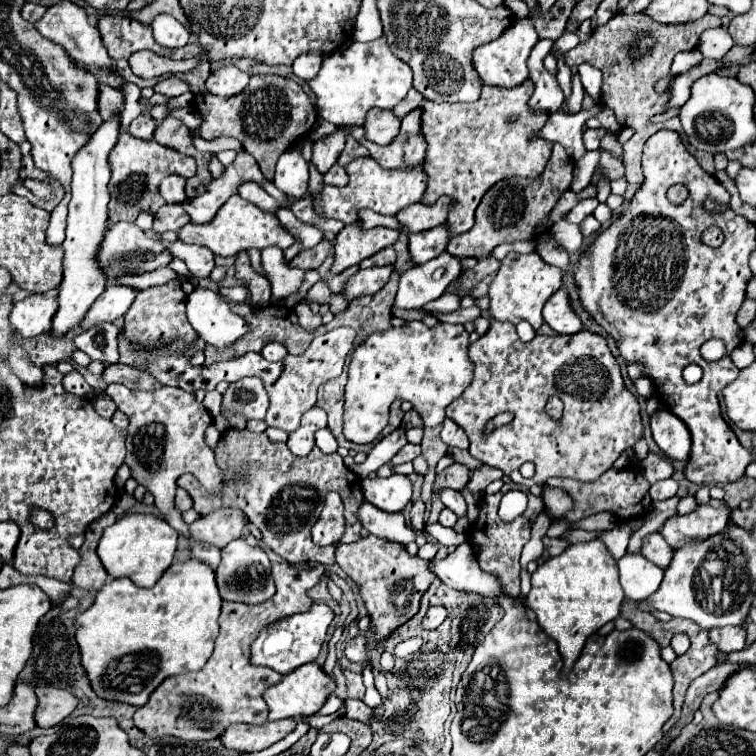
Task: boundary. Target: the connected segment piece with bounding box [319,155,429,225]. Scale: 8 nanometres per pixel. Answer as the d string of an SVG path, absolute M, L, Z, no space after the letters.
M371 155L355 157L351 163L345 165L345 171L349 175L347 187L333 189L331 185L323 185L323 189L319 193L323 215L331 217L331 219L339 219L345 225L353 223L361 209L373 209L381 215L395 215L403 207L421 201L421 197L427 189L427 181L429 181L423 165L401 167L401 169L385 169Z

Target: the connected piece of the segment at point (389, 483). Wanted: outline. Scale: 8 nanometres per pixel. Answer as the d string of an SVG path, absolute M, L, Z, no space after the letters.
M393 473L391 477L367 477L361 483L365 501L373 503L375 507L395 513L395 511L403 511L403 507L411 501L411 493L413 493L413 481L407 475L399 475Z

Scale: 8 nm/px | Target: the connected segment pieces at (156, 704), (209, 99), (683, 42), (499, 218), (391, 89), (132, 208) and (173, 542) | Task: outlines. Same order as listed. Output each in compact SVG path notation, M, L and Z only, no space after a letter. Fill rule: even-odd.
M273 563L275 595L265 603L247 605L225 601L219 619L219 637L215 641L215 651L197 673L183 673L167 677L149 697L149 701L139 707L133 715L135 725L145 731L149 737L175 735L189 741L207 741L217 739L233 723L253 723L263 725L269 715L269 707L263 699L263 693L281 681L281 673L269 667L255 667L251 663L251 643L257 639L257 633L267 625L285 619L293 613L309 611L313 599L307 591L321 579L325 573L323 565L313 569L297 569L291 563ZM209 703L218 703L218 707L209 707Z
M203 59L192 71L192 77L189 79L187 79L188 72L177 74L181 80L189 83L190 91L195 96L203 97L205 102L205 107L201 107L203 113L211 113L211 119L203 119L201 137L215 139L225 135L225 137L239 139L243 143L243 149L255 157L263 175L271 181L279 155L287 151L289 145L295 145L297 141L301 141L317 121L317 111L311 99L307 97L307 93L299 83L279 75L253 75L249 87L241 95L223 99L212 95L205 88L205 81L210 71L209 61Z
M617 13L605 25L593 30L591 39L587 43L579 43L573 51L565 53L565 63L579 65L589 63L603 73L603 103L615 111L619 125L627 125L635 131L635 135L623 145L623 163L625 163L625 177L629 183L643 183L641 171L641 149L645 141L655 133L653 117L663 113L671 95L669 91L657 93L657 81L669 77L673 57L679 51L691 51L699 43L699 35L709 27L719 27L721 19L715 15L705 15L699 23L677 23L665 25L653 21L647 13Z
M553 145L551 151L551 159L545 167L545 171L541 173L539 179L535 181L519 181L519 179L511 179L511 181L501 181L495 183L481 199L477 211L475 211L475 225L461 235L455 235L449 245L447 251L451 255L459 255L461 257L483 257L487 253L493 251L493 247L497 247L503 241L529 241L531 239L531 231L541 225L547 223L547 215L549 211L555 207L557 199L561 197L563 191L569 189L573 179L573 169L569 165L569 155L561 145Z
M379 37L371 43L355 41L345 53L327 55L319 75L309 81L309 87L317 95L319 117L333 125L363 125L365 113L371 107L393 109L411 89L411 81L411 67L389 51L385 37Z
M121 133L119 141L111 155L111 167L113 175L109 181L111 201L109 201L109 223L115 221L135 221L139 211L157 211L165 205L165 199L159 195L159 183L167 175L183 175L193 177L195 175L195 161L183 153L177 153L169 147L159 145L155 139L145 141L137 139L129 133Z
M125 513L105 529L97 555L111 577L129 577L139 587L153 587L173 563L179 533L161 517L151 513Z

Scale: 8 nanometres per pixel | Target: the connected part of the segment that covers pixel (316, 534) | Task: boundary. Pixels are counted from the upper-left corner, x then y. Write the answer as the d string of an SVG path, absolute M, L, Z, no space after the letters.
M329 493L323 499L323 511L319 521L313 525L313 543L331 545L337 543L345 532L344 505L337 493Z

